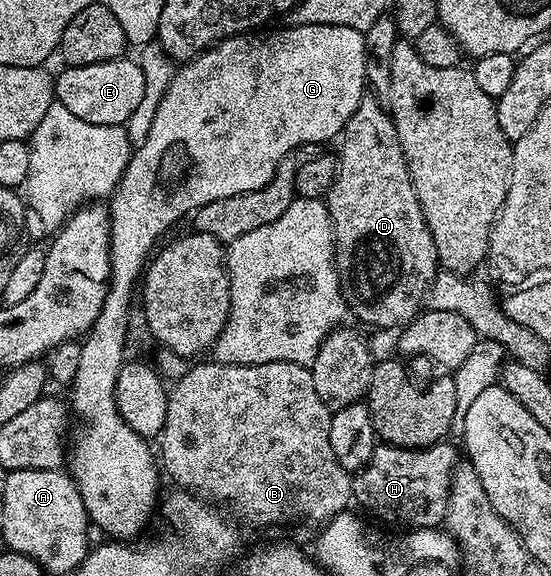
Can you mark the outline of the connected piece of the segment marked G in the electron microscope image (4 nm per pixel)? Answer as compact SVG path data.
M293 24L292 26L288 27L289 28L277 28L274 30L274 32L265 32L269 30L254 30L248 34L232 36L231 38L227 38L226 40L221 40L219 43L216 44L216 46L209 48L206 52L200 52L200 54L197 55L197 57L193 60L184 61L184 63L182 63L180 67L178 67L176 71L174 71L173 77L171 78L171 82L167 86L167 90L165 91L165 93L163 94L163 98L159 102L159 108L155 110L155 118L151 121L151 130L147 130L147 138L144 140L143 143L136 145L136 147L132 149L129 161L127 162L127 166L125 167L125 173L122 175L121 178L121 183L117 185L117 188L113 192L112 196L108 197L107 207L109 210L109 297L106 298L103 302L103 310L99 310L99 318L95 320L92 328L89 329L87 335L84 337L83 343L81 344L81 361L79 362L79 372L75 374L75 378L73 379L72 385L68 389L68 392L70 392L69 396L67 395L67 400L68 403L71 405L72 415L74 412L74 414L77 415L78 418L81 419L83 423L85 423L85 425L82 426L81 433L78 434L77 441L75 441L73 444L73 452L71 448L71 455L68 457L67 460L67 468L72 475L74 482L77 483L77 489L81 491L81 497L83 498L83 502L85 503L85 509L87 510L87 514L89 515L92 527L94 529L102 528L102 530L105 531L107 535L109 535L106 537L112 538L114 541L129 542L132 541L134 538L137 538L133 536L139 535L140 532L148 526L149 519L151 519L153 516L153 507L155 507L156 504L158 507L159 504L159 496L157 500L157 472L159 476L159 464L158 461L155 459L154 449L153 452L151 449L149 449L150 441L146 439L146 437L141 436L135 430L131 430L131 426L127 426L127 422L123 422L123 418L121 417L121 415L119 414L119 410L115 406L115 382L119 378L119 370L121 369L122 364L126 363L127 360L127 355L125 356L125 344L128 345L130 343L129 318L131 315L131 309L129 309L129 307L131 307L132 304L135 304L135 288L133 292L133 283L135 283L136 280L138 283L138 280L142 277L143 271L146 269L147 266L147 261L150 259L151 253L154 251L153 246L156 244L157 239L159 239L160 236L163 235L164 232L167 231L168 228L176 222L176 220L183 219L185 215L186 219L186 217L188 217L190 214L196 212L198 208L207 206L207 202L215 202L219 198L231 198L231 194L247 194L251 190L259 190L259 186L267 186L267 182L271 182L271 178L275 174L275 170L279 166L279 162L283 162L283 158L285 156L296 153L298 151L296 148L301 148L304 146L304 144L321 144L324 142L324 140L331 139L332 136L334 136L334 138L340 137L345 128L345 123L348 121L349 118L351 118L353 114L355 114L356 107L359 106L362 97L366 95L367 81L365 79L365 38L362 32L360 32L359 30L351 30L351 26L331 26L330 24Z

